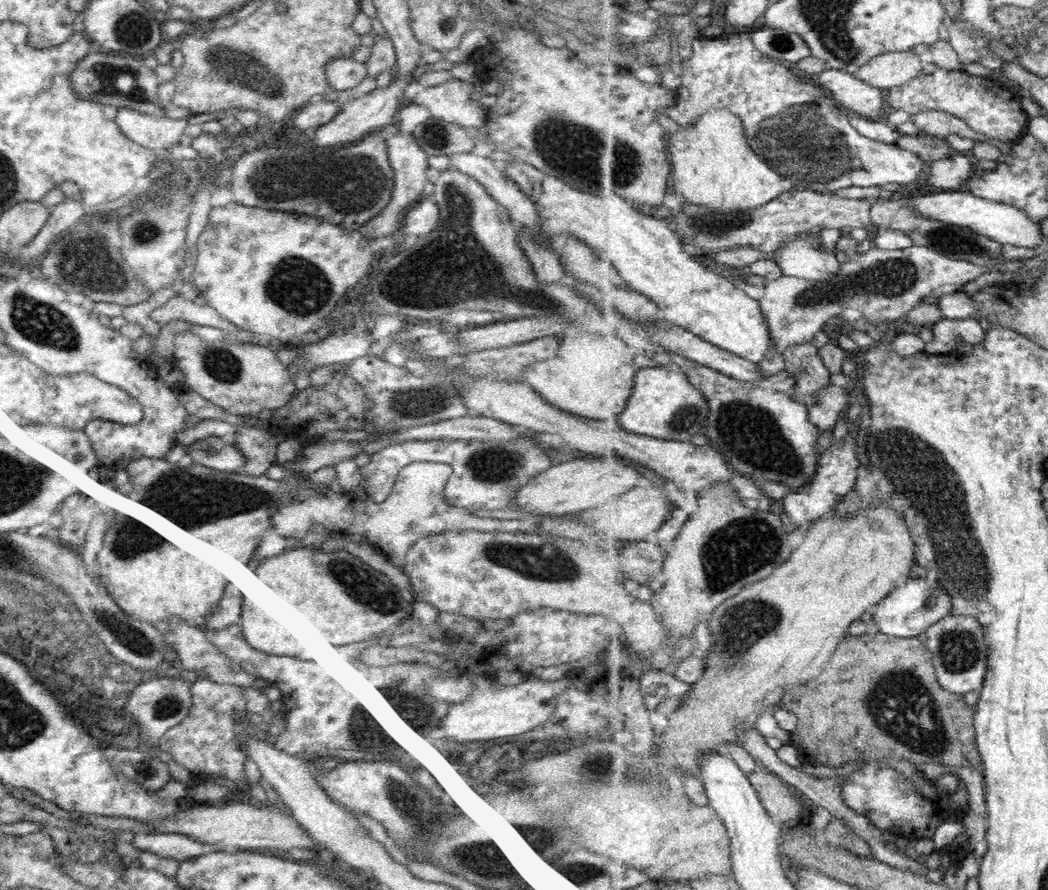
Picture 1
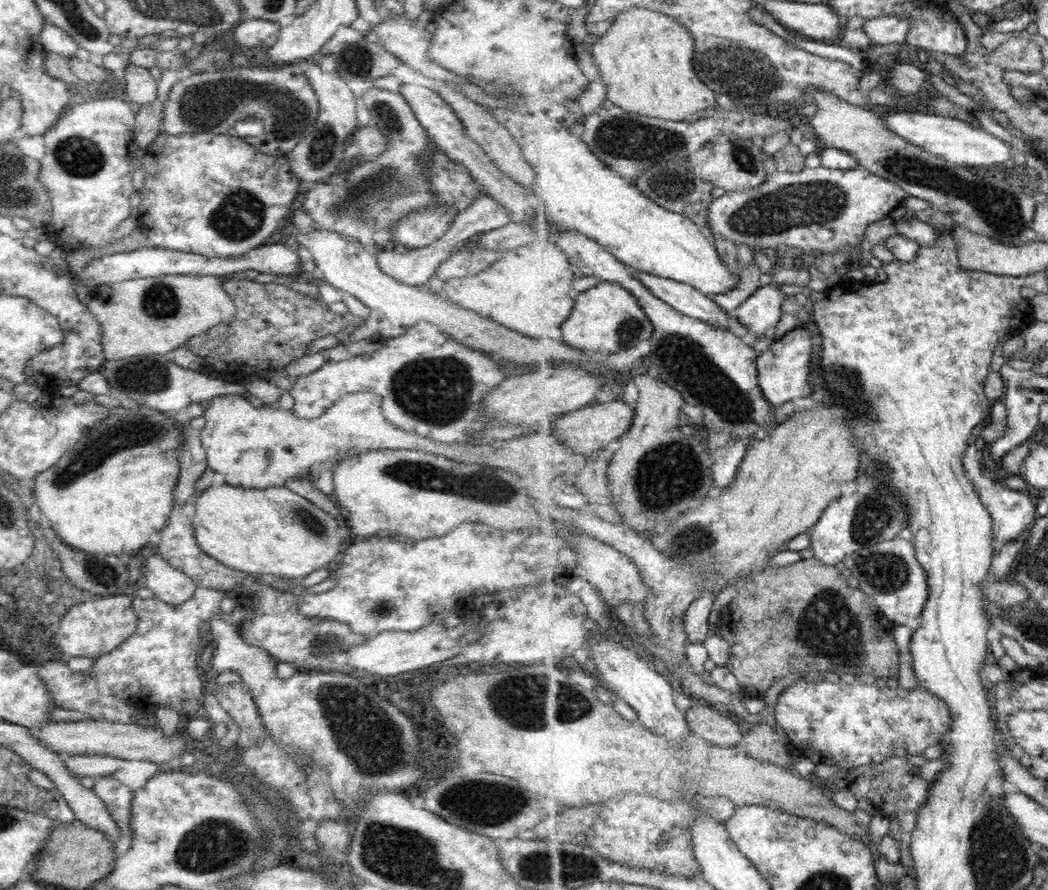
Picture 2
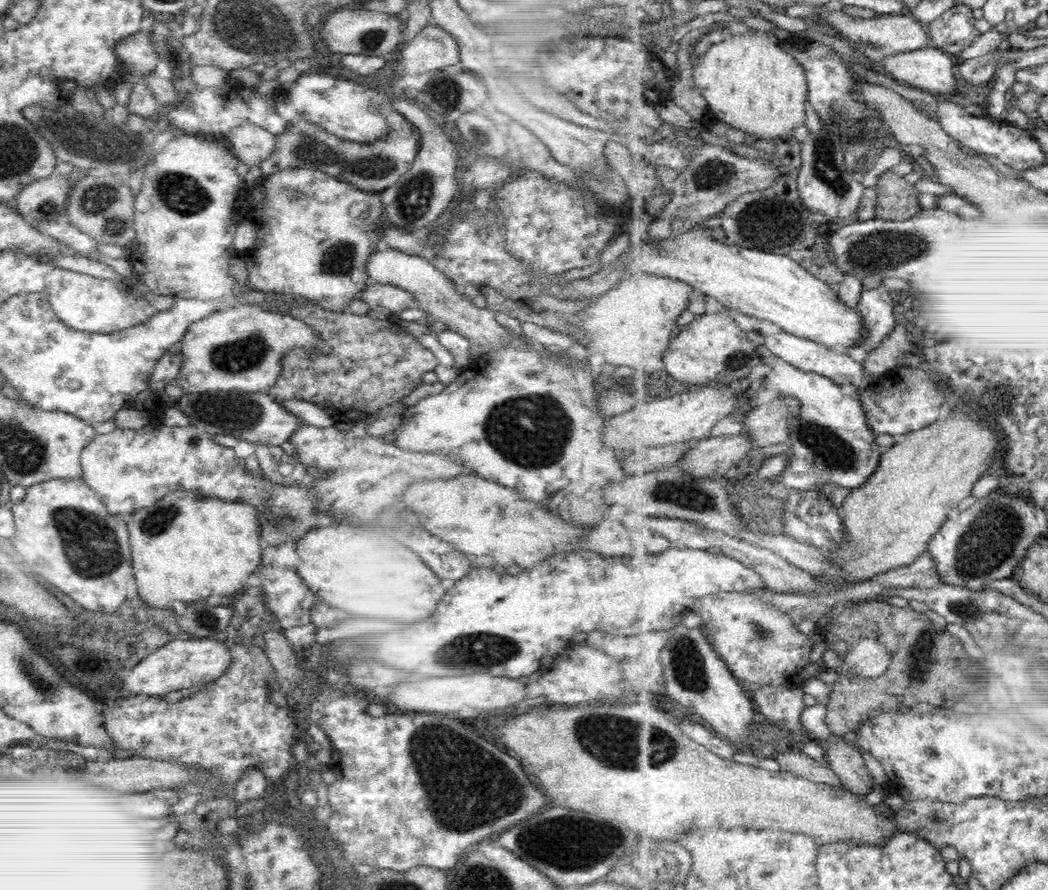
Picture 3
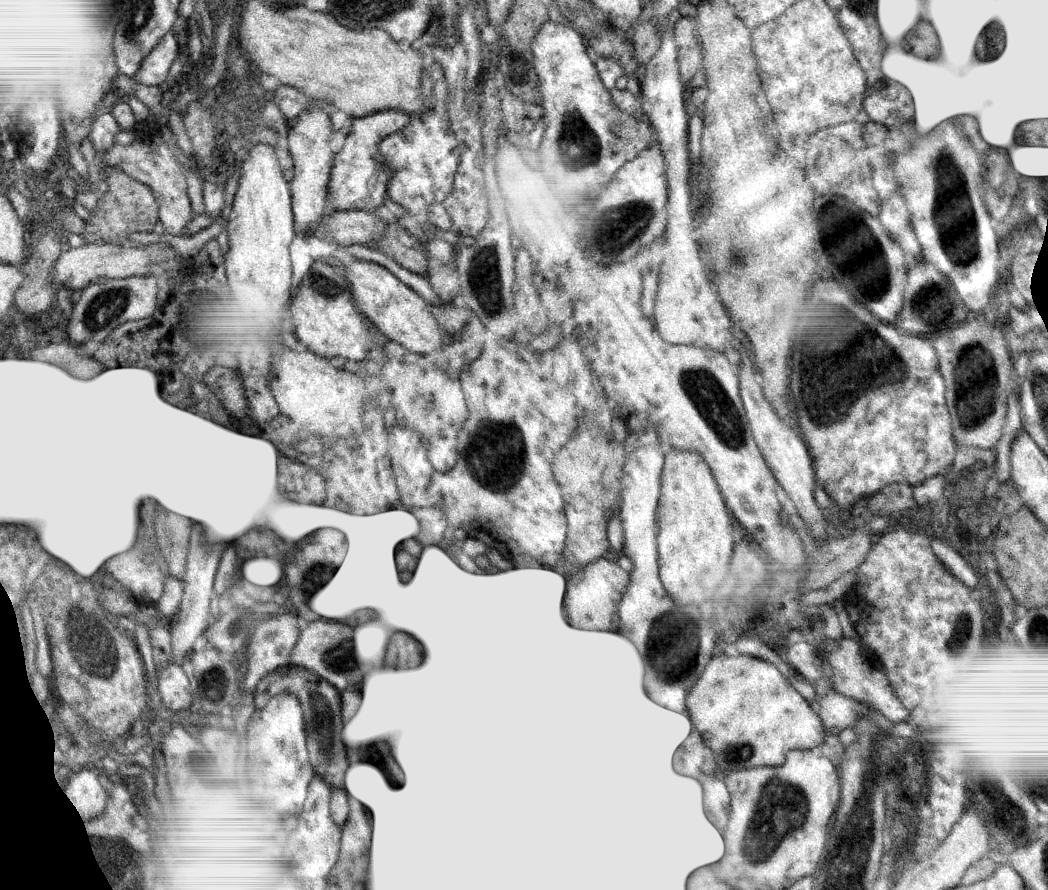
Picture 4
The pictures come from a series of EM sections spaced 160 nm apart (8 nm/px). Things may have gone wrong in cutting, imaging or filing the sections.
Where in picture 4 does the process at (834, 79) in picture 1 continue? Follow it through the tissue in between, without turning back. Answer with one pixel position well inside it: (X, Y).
(0, 229)

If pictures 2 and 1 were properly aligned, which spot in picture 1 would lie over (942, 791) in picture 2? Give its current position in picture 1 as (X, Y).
(1009, 865)

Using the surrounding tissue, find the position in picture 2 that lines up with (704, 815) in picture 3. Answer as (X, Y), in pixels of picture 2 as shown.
(610, 775)

